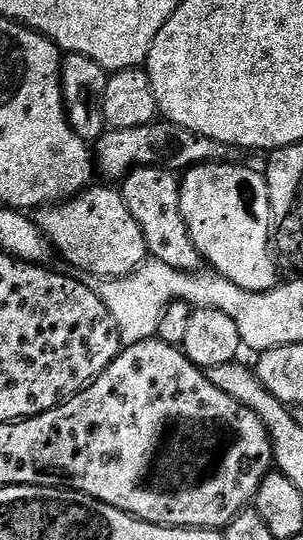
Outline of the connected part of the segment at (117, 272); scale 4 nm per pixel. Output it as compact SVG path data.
M92 185L85 191L80 191L74 199L65 199L62 203L52 203L40 210L37 216L37 224L48 243L67 263L76 267L76 272L83 275L99 275L102 279L120 279L123 275L133 273L148 258L145 237L141 233L141 225L133 221L129 209L125 205L122 194L115 191L114 186L103 185L98 187Z

